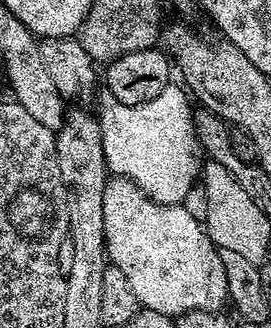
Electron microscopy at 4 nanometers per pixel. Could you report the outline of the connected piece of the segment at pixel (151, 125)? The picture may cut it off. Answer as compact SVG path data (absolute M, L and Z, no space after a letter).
M177 83L166 84L152 102L136 106L121 104L105 90L96 96L102 107L97 109L96 115L102 131L107 169L114 176L125 176L144 195L161 204L182 204L194 180L196 184L200 176L200 145L194 132L194 112L187 89Z

